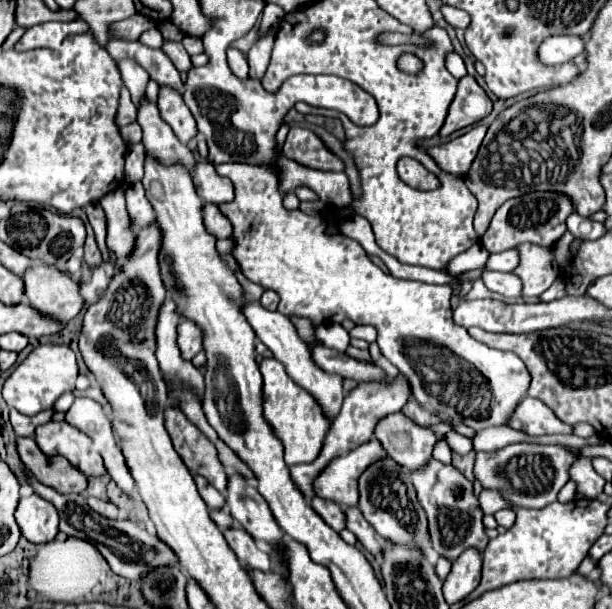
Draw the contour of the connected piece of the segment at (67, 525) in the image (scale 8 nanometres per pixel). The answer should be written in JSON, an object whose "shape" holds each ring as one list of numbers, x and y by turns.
{"shape":[[31,480,31,488,35,490,35,494,43,496,45,500,51,500,51,504,57,508,59,512,59,530,87,540,91,544,95,544,95,548,99,548,99,552,105,556,105,560,109,562,111,570,123,578,131,578,131,580,139,580,147,570,165,566,165,564,177,564,175,554,171,552,171,548,167,548,159,538,151,536,147,530,139,528,137,524,133,524,131,520,107,520,103,516,99,516,95,510,89,508,87,500,81,494,73,494,73,496,61,496,57,494,53,488,43,486,37,480]]}

